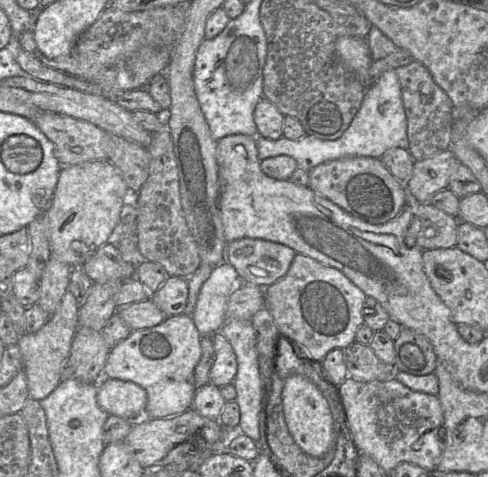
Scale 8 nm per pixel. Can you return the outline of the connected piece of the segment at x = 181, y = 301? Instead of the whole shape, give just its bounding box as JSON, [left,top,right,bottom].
[150,276,188,317]

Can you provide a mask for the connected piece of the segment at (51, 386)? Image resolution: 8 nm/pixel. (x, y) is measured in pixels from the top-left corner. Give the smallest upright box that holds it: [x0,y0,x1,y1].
[16,291,79,401]

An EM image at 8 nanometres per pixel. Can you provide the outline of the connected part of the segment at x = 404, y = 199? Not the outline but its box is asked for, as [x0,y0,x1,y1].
[309,157,409,225]

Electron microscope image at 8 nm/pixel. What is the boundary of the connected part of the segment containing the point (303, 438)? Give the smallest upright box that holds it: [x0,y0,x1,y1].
[282,375,335,457]

